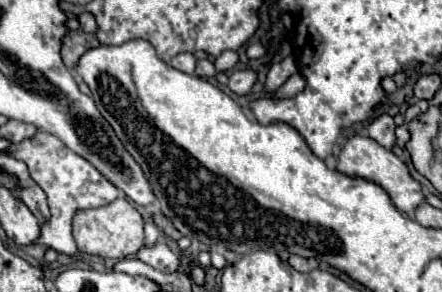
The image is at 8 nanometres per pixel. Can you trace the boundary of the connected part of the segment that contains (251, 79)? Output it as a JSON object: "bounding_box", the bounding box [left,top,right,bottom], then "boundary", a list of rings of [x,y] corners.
{"bounding_box":[229,70,257,94],"boundary":[[[237,70],[229,76],[229,88],[235,92],[235,94],[249,94],[253,84],[257,80],[257,72],[255,70]]]}

